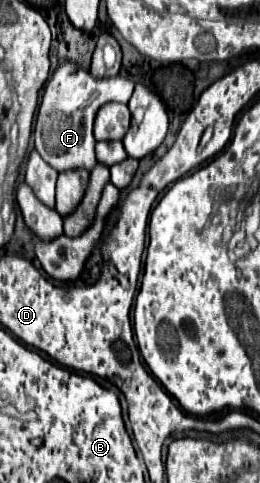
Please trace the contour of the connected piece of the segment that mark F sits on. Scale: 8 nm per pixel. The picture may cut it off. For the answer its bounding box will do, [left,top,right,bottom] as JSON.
[34,61,134,173]

